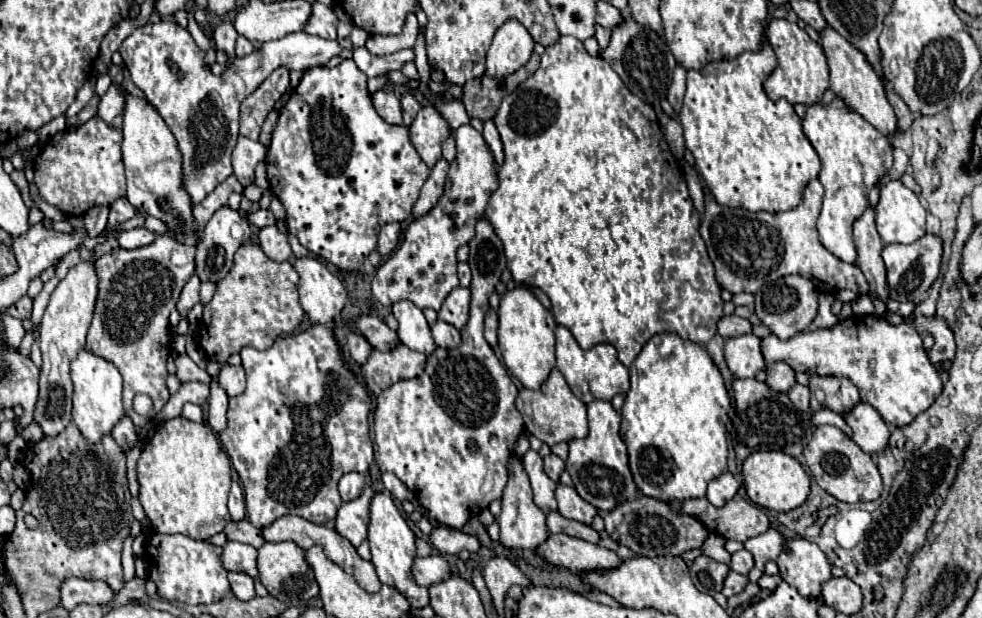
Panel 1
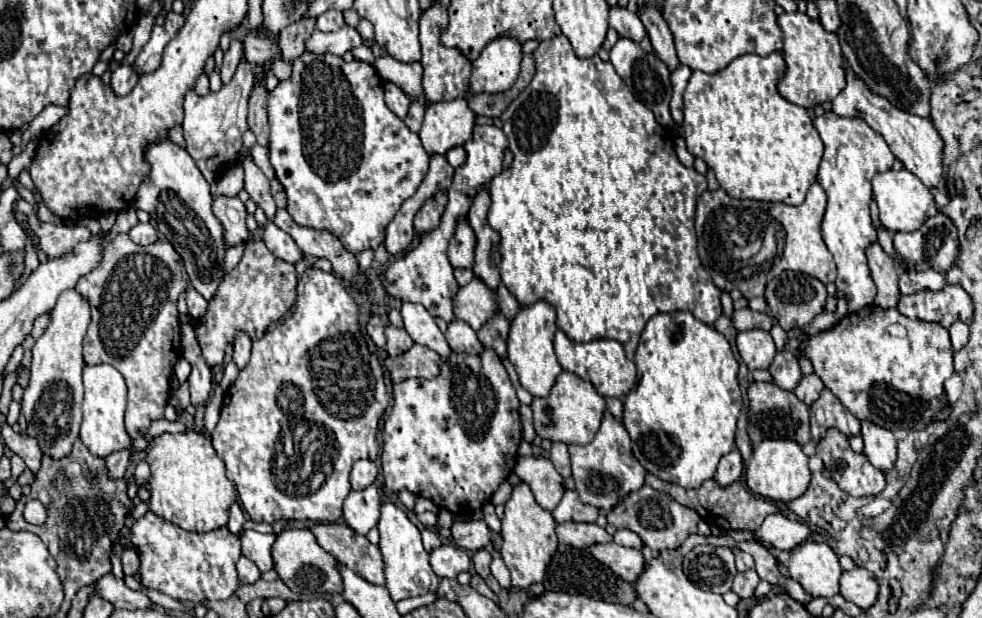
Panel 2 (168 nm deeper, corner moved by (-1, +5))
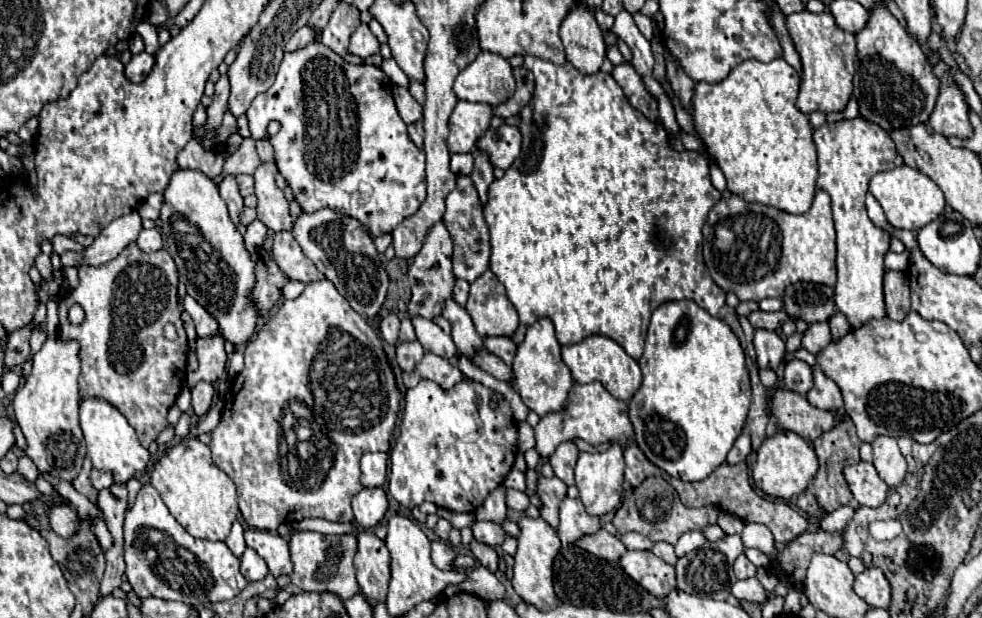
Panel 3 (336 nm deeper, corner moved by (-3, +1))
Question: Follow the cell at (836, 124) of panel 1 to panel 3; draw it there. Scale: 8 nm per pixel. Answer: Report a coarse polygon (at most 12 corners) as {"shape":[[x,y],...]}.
{"shape":[[880,125],[814,129],[816,185],[832,199],[836,307],[852,327],[886,315],[890,235],[872,225],[868,181],[894,167]]}

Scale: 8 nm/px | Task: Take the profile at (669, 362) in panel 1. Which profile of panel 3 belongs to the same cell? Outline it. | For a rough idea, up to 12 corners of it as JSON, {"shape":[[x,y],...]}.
{"shape":[[694,301],[652,313],[638,447],[704,481],[750,407],[738,337]]}

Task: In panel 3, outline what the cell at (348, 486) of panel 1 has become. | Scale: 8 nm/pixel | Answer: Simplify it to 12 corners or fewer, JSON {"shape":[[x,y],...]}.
{"shape":[[364,453],[360,483],[386,481],[386,453]]}

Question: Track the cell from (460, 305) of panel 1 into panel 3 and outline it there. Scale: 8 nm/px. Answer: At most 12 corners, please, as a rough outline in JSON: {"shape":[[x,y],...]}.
{"shape":[[488,269],[466,311],[480,337],[508,335],[518,313]]}

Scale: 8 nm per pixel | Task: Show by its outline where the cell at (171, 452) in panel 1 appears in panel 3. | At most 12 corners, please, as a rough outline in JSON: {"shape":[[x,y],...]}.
{"shape":[[196,437],[172,445],[150,485],[192,535],[224,541],[234,481]]}

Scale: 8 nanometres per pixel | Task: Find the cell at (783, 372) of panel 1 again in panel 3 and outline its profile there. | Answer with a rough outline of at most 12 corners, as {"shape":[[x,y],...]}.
{"shape":[[798,359],[784,367],[784,387],[806,395],[812,369]]}

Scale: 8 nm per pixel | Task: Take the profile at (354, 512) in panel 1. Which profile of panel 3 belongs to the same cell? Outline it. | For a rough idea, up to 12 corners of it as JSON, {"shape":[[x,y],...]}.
{"shape":[[380,487],[362,489],[352,499],[354,521],[376,527],[388,509]]}

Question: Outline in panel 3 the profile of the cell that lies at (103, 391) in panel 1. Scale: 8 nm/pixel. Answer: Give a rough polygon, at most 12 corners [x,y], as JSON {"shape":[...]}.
{"shape":[[100,397],[80,403],[80,427],[96,469],[126,483],[146,469],[126,417]]}

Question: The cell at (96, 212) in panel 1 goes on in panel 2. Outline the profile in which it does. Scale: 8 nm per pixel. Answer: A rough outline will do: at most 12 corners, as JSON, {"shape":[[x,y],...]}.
{"shape":[[24,199],[14,211],[28,217],[28,225],[40,237],[48,259],[56,259],[92,233],[86,227],[40,223],[32,205]]}

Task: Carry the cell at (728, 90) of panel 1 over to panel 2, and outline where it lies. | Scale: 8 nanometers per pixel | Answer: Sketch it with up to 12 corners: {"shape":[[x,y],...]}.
{"shape":[[782,53],[684,91],[688,151],[734,199],[800,205],[822,139]]}

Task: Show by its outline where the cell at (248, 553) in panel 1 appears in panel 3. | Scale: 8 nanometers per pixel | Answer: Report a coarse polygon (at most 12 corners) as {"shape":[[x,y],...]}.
{"shape":[[246,529],[244,539],[274,577],[292,573],[278,533]]}

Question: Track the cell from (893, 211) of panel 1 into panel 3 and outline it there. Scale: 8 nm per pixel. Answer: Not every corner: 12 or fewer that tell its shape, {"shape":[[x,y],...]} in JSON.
{"shape":[[908,165],[874,175],[870,193],[890,225],[922,229],[944,193]]}

